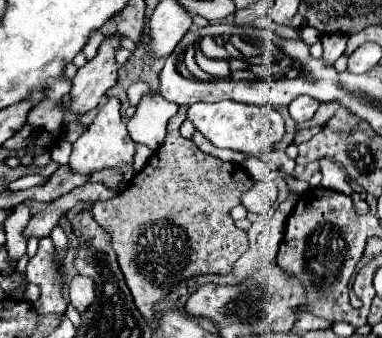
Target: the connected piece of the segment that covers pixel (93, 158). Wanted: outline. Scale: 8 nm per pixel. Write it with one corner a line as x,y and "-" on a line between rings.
106,97
100,105
98,115
94,121
86,127
86,131
74,141
74,149
70,155
70,169
78,173
96,173
104,167
122,167
124,169
124,181
130,181
134,177
132,169
132,155
136,151
134,141
130,139
126,131
126,123
120,115
120,101
116,97

